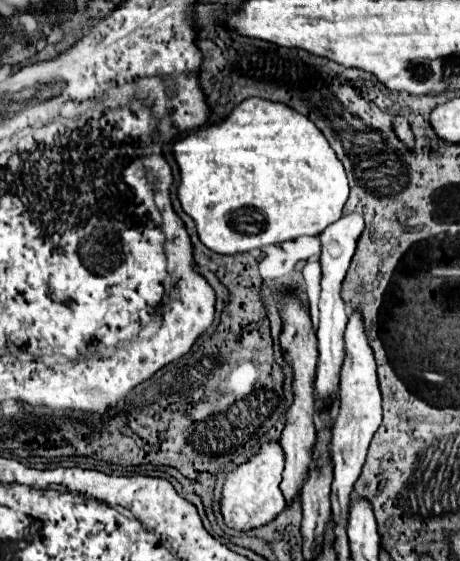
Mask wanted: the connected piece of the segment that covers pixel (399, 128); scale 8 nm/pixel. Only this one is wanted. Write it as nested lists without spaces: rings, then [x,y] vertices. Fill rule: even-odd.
[[[394,118],[394,132],[400,136],[400,140],[412,150],[414,148],[414,134],[410,128],[410,122],[406,118]]]

